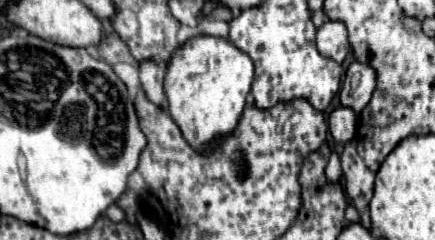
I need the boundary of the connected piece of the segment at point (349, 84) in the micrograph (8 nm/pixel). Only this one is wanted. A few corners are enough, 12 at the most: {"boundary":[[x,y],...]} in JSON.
{"boundary":[[354,61],[340,103],[360,113],[376,89],[376,71]]}

